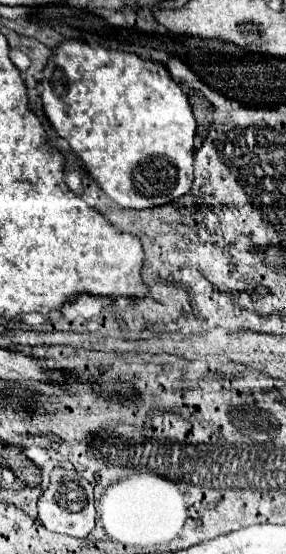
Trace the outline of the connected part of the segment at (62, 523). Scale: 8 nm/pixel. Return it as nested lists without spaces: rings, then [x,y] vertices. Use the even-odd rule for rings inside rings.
[[[53,468],[49,474],[49,486],[37,502],[39,520],[43,526],[57,534],[69,534],[75,538],[85,538],[95,528],[95,506],[93,506],[93,486],[77,472],[67,468]]]

